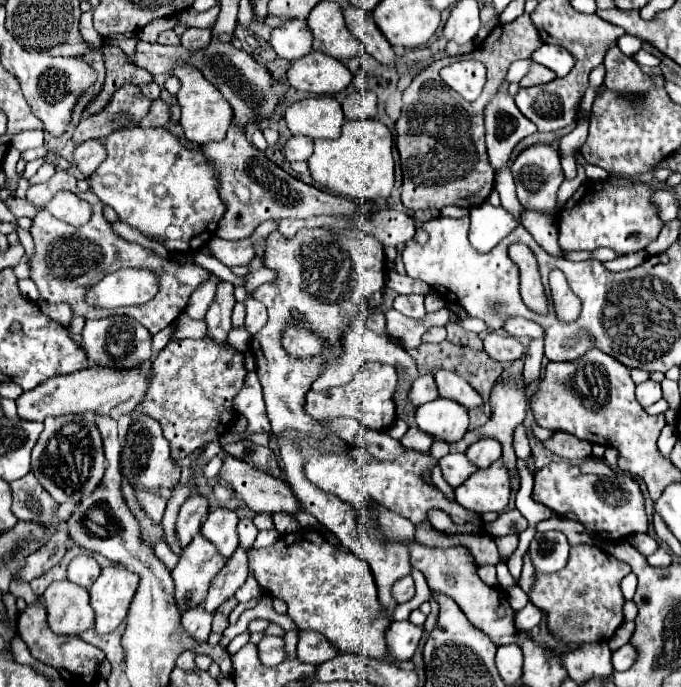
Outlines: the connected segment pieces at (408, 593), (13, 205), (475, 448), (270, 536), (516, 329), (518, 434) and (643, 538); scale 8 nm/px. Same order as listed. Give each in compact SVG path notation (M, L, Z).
M411 575L399 579L393 585L393 597L397 599L397 603L407 603L407 601L411 601L415 597L415 585L413 585Z
M14 196L8 197L8 200L5 200L9 209L11 209L11 213L15 215L15 217L33 217L35 215L35 207L31 207L29 203L27 203L27 199L16 199Z
M479 439L477 443L469 445L469 451L465 453L479 469L489 467L493 461L501 457L501 443L497 439Z
M271 529L271 531L259 531L259 535L257 535L257 539L255 539L255 547L267 547L267 545L271 545L271 543L275 543L279 539L279 533L277 533L277 529Z
M511 317L511 319L507 319L507 323L503 325L503 329L509 335L513 335L517 339L523 339L523 341L527 341L527 337L529 339L543 339L545 337L545 331L543 331L541 325L537 325L533 321L527 321L523 317Z
M523 427L515 429L515 441L513 441L513 447L515 447L517 459L527 459L527 457L531 455L529 441L527 441L527 437L525 437L525 429L523 429Z
M633 535L633 537L629 537L629 543L631 543L639 553L643 553L645 557L651 555L651 551L659 549L657 541L655 541L653 537L649 537L649 535Z

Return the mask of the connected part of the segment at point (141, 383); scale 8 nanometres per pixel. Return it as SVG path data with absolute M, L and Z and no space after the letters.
M89 367L83 371L75 371L71 375L61 375L43 383L43 387L35 387L25 391L17 399L17 413L27 421L43 421L45 417L61 417L61 415L107 415L117 419L123 413L131 413L143 391L147 389L147 373L131 371L131 375L119 375L119 371L103 371L103 367Z

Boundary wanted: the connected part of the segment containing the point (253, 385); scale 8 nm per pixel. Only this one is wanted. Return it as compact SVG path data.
M251 371L245 377L241 391L233 399L233 407L249 421L249 431L265 431L269 433L269 421L265 415L263 389L257 375Z

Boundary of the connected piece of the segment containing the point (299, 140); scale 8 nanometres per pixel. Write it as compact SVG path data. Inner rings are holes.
M293 135L285 143L285 157L287 161L307 161L313 153L313 139L305 135Z

